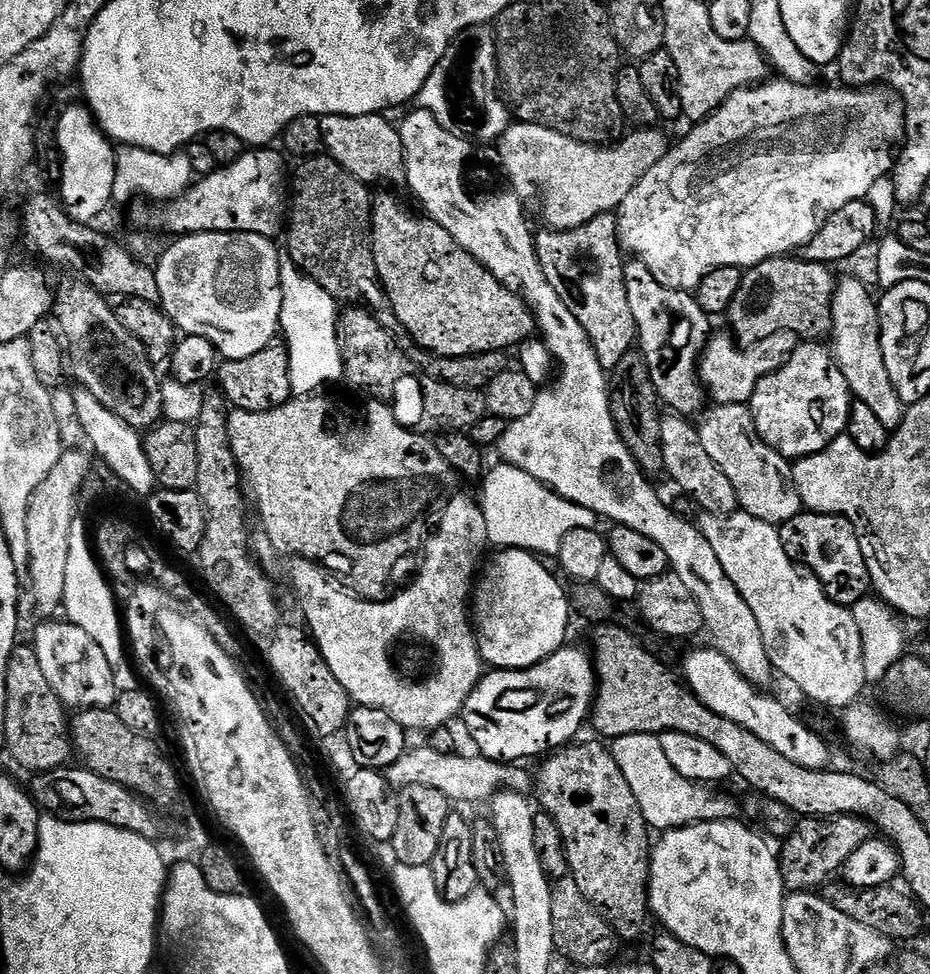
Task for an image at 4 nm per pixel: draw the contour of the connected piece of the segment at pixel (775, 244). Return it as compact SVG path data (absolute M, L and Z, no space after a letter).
M783 78L775 79L730 94L730 98L726 98L721 108L705 120L699 121L693 127L696 129L681 144L673 143L668 149L666 158L662 158L662 162L658 162L658 166L654 166L650 174L641 178L638 186L634 186L634 190L630 190L630 194L626 194L626 198L621 202L616 216L620 231L620 247L625 253L633 252L632 256L644 263L647 270L650 270L662 286L679 288L691 293L711 271L720 267L747 270L764 260L772 259L773 256L795 253L803 248L806 242L810 242L810 238L818 234L820 225L828 217L842 210L846 202L867 198L874 182L885 179L891 173L894 167L894 153L904 139L904 101L891 88L887 86L822 88L823 86L798 85Z

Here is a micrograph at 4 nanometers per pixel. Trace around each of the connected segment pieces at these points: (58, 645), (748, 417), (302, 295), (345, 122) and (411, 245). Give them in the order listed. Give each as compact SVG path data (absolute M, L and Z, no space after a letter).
M69 620L56 621L43 621L32 639L46 682L53 687L65 707L74 710L112 708L118 695L115 667L90 634Z
M716 404L710 408L703 413L704 421L698 424L700 441L706 454L718 462L718 470L730 478L730 486L734 486L734 494L738 494L739 507L762 522L777 526L799 516L802 505L794 486L792 464L758 434L751 407L748 404Z
M287 254L280 257L282 314L280 332L290 354L290 382L297 397L304 398L320 390L323 384L344 376L344 354L338 331L338 301L306 273Z
M383 115L374 116L322 116L320 117L320 125L322 126L322 138L327 155L335 159L344 167L354 178L360 179L361 182L369 186L380 184L384 186L392 186L388 184L403 185L406 180L404 171L404 151L402 150L402 138L395 123L384 120Z
M380 191L375 193L372 201L372 246L374 262L376 263L380 287L383 289L383 294L386 297L386 304L390 309L390 314L402 325L407 339L409 341L412 339L413 342L416 343L415 347L417 349L432 353L435 356L462 359L464 356L485 355L487 352L507 353L509 351L508 348L512 348L512 350L519 349L524 341L533 339L534 333L537 331L536 318L532 309L528 306L528 301L520 295L519 291L507 288L501 280L490 272L486 265L473 258L473 256L454 239L450 234L450 230L438 226L427 215L419 214L420 216L415 216L398 197L391 196L391 194L388 193L391 191Z

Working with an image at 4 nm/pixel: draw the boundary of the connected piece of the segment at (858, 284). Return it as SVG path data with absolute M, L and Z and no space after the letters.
M852 276L841 279L836 285L836 293L832 295L830 347L853 397L859 403L870 406L870 410L882 421L882 426L889 430L899 429L906 415L906 406L898 398L898 390L894 390L894 382L890 382L890 373L886 370L886 358L882 358L878 300L868 293L862 281Z

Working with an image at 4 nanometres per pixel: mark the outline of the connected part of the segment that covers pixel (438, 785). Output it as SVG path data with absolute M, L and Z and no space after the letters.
M429 746L414 751L405 751L404 756L384 770L385 776L393 788L399 790L406 786L431 786L446 795L450 802L489 801L497 792L508 789L513 792L529 793L534 786L534 778L518 764L486 759L479 754L460 756L459 753L444 754Z

